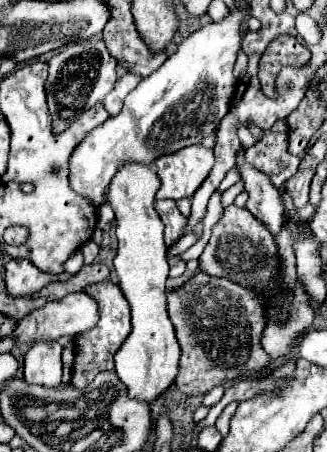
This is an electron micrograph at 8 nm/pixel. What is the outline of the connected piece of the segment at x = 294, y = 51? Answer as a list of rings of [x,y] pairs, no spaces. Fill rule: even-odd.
[[[281,35],[277,37],[265,51],[265,55],[261,57],[259,63],[259,81],[263,87],[263,93],[271,99],[277,97],[275,93],[275,79],[277,73],[281,71],[281,67],[289,65],[295,69],[303,69],[311,59],[311,51],[301,45],[295,37],[289,35]]]

